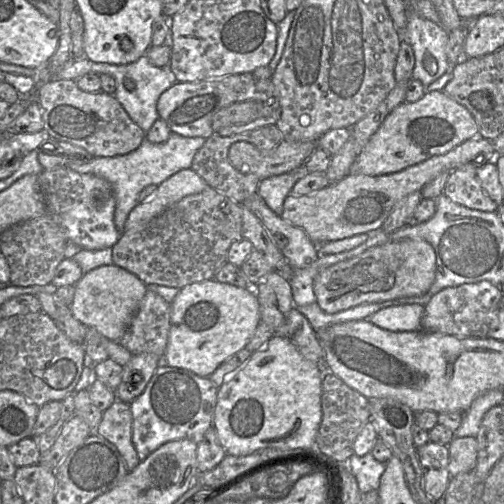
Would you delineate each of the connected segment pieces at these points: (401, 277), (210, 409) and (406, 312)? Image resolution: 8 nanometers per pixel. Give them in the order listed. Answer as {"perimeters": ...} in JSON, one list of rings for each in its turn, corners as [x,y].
{"perimeters":[[[[420,239],[386,242],[362,254],[321,270],[314,279],[314,294],[320,308],[333,314],[360,304],[420,296],[432,286],[436,274],[433,246]]],[[[159,366],[143,393],[130,403],[133,417],[132,442],[139,460],[145,460],[153,451],[169,441],[189,439],[200,443],[206,431],[213,426],[217,392],[218,388],[208,377],[200,377],[182,368]]],[[[419,304],[396,305],[383,308],[369,316],[367,321],[393,332],[418,331],[424,306]]]]}

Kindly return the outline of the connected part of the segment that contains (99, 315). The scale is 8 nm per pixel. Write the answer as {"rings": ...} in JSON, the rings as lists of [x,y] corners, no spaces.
{"rings":[[[104,265],[91,270],[75,284],[75,293],[70,305],[76,320],[96,329],[104,337],[119,341],[127,332],[147,292],[147,285],[136,275],[116,265]]]}

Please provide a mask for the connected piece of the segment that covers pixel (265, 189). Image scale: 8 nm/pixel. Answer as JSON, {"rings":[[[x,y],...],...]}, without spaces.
{"rings":[[[301,167],[291,172],[266,178],[260,182],[257,193],[276,215],[281,216],[286,197],[290,195],[294,184],[305,174],[304,168]]]}

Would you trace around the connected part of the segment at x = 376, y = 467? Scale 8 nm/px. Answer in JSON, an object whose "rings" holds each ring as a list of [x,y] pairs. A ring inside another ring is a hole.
{"rings":[[[371,452],[362,457],[353,454],[347,461],[347,467],[355,477],[358,489],[362,494],[378,490],[385,466],[386,463],[378,462]]]}

